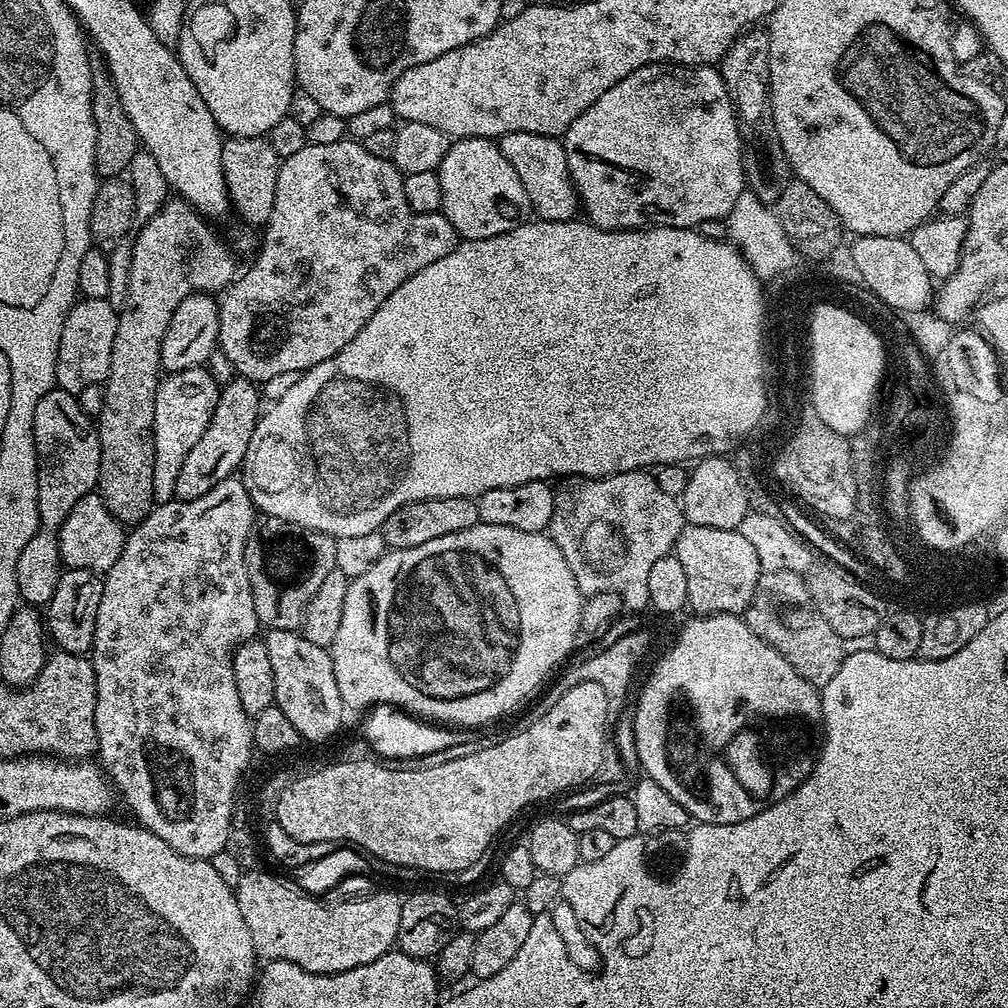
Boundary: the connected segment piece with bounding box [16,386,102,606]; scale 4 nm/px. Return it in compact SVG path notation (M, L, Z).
M53 387L34 406L32 437L36 447L38 474L38 518L40 528L18 554L18 594L28 606L47 606L54 598L54 589L62 571L60 563L60 527L66 514L74 510L74 502L93 495L100 482L100 434L93 417L82 410L73 393Z

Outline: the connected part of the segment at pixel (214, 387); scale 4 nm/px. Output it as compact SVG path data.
M207 367L182 369L169 372L161 379L154 398L154 501L167 504L176 494L178 470L190 449L202 438L214 406L220 397L221 385L217 384Z

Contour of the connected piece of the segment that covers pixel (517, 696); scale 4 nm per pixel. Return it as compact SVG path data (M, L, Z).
M475 524L470 530L458 530L458 534L446 534L446 538L433 538L431 542L422 542L422 546L410 546L409 548L393 548L384 553L380 560L374 562L364 574L349 579L346 592L346 606L342 606L342 622L338 626L338 634L330 649L334 662L334 682L338 682L338 694L342 694L342 702L345 709L362 708L368 710L376 704L392 704L393 707L403 709L407 713L419 714L432 722L443 722L448 726L462 726L460 724L488 724L507 712L512 712L520 704L523 696L528 696L560 663L562 665L569 659L569 653L577 647L580 635L580 605L582 597L578 590L578 582L574 582L574 574L570 574L570 566L566 566L566 558L562 558L562 550L552 541L551 535L544 532L527 532L526 530L514 530L514 526L494 526L493 524Z

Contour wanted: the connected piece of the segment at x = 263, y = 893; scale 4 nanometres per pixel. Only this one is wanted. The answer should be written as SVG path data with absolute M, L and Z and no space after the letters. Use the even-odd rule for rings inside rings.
M248 870L243 873L244 877L240 881L235 881L234 891L238 910L242 910L242 918L246 922L246 927L250 929L250 938L254 938L257 957L265 961L285 960L294 962L302 966L302 970L307 972L317 972L318 974L334 974L342 970L354 970L354 966L366 966L366 962L374 962L374 958L382 958L382 954L393 951L396 939L398 938L398 922L402 922L402 900L392 892L376 892L373 896L368 896L365 900L344 900L341 904L323 904L324 900L315 895L307 893L302 886L296 884L292 878L283 880L280 876L275 876L272 872L260 872L261 870Z

